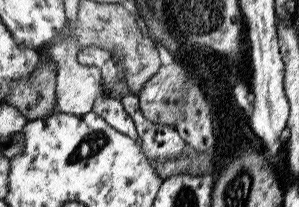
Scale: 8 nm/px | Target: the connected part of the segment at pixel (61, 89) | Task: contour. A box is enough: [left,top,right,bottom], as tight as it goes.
[52,38,100,116]

